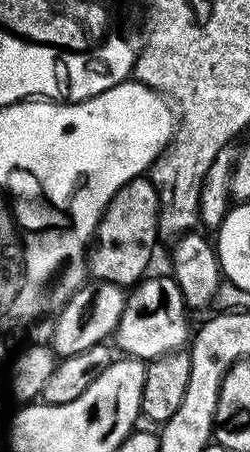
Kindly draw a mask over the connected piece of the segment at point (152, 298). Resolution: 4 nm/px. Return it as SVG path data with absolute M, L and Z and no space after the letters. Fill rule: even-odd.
M170 274L147 275L129 289L116 329L117 351L138 362L149 362L187 347L192 336L190 316L177 282Z

